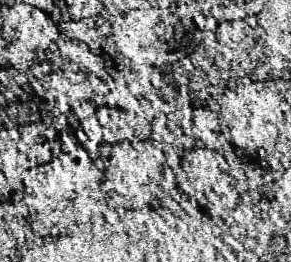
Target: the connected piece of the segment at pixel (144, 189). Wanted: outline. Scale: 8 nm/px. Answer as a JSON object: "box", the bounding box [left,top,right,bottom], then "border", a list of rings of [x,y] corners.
{"box":[100,140,162,210],"border":[[[128,140],[112,148],[110,166],[106,168],[106,178],[100,186],[102,200],[114,210],[138,210],[152,202],[158,192],[158,182],[162,176],[162,150],[150,140]]]}

